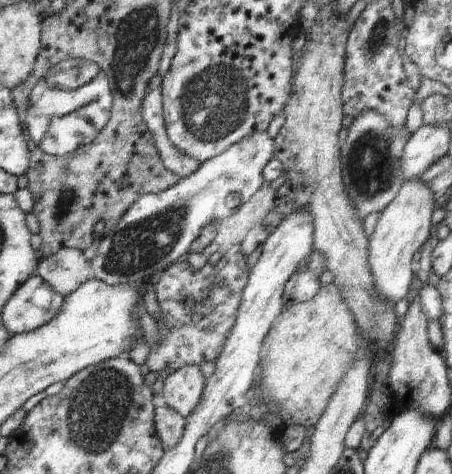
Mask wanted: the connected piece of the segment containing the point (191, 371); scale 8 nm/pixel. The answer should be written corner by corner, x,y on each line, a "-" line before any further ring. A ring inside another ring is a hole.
199,366
180,367
164,380
163,403
186,419
201,401
205,384

